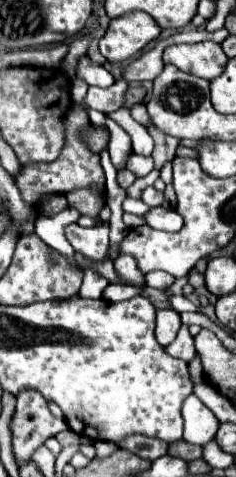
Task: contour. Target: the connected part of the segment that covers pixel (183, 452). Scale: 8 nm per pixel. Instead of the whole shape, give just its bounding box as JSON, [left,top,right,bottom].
[168,440,203,461]

